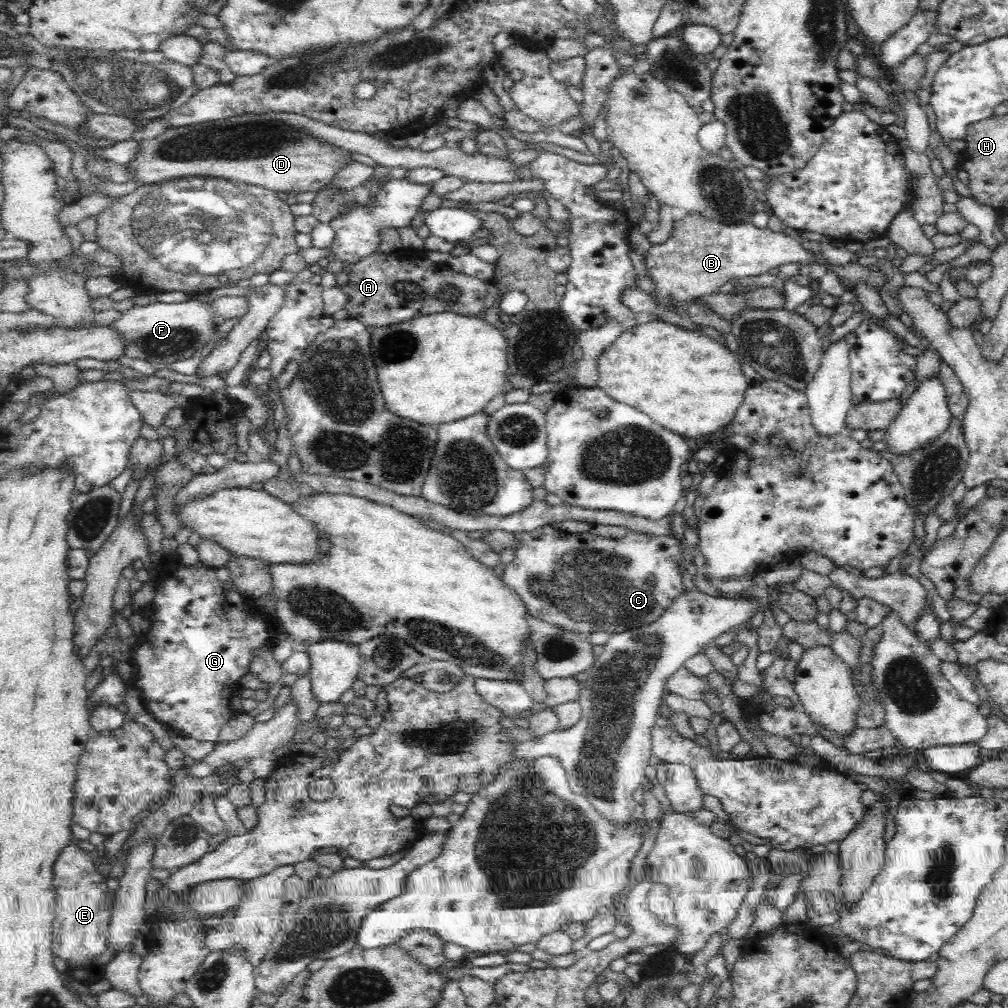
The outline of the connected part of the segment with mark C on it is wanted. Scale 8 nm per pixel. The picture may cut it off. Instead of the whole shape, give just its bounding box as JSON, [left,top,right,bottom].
[502,525,682,634]

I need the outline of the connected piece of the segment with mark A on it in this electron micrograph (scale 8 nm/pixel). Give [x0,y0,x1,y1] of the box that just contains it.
[333,248,487,329]

